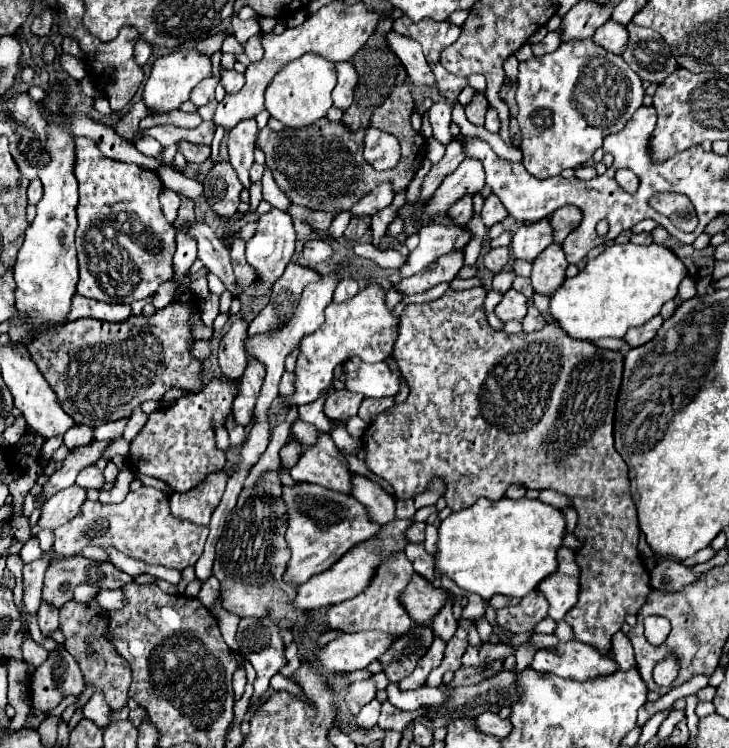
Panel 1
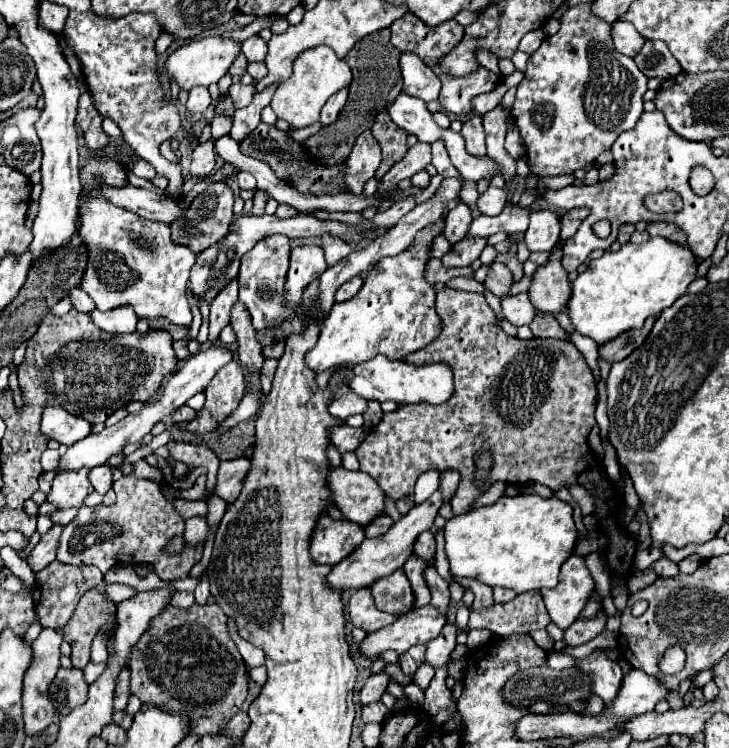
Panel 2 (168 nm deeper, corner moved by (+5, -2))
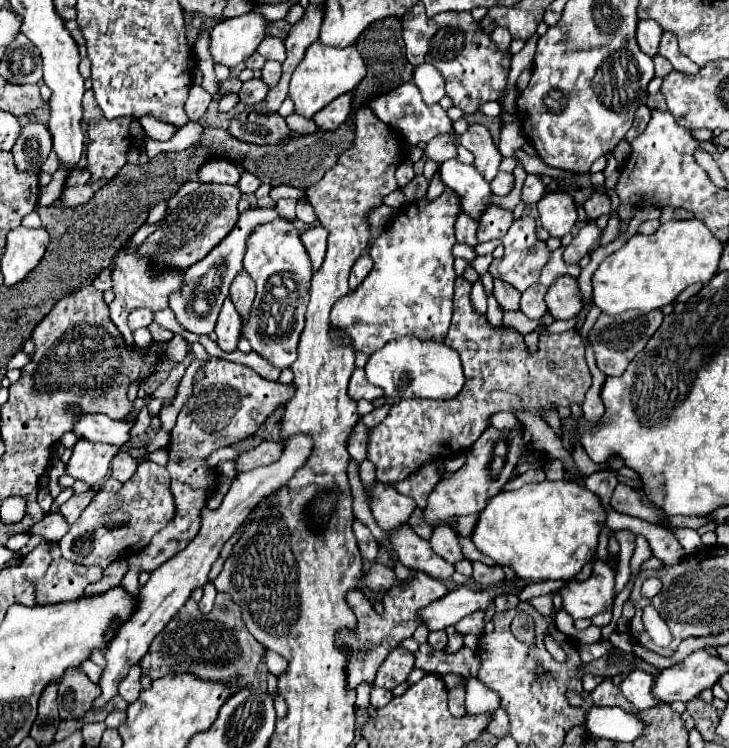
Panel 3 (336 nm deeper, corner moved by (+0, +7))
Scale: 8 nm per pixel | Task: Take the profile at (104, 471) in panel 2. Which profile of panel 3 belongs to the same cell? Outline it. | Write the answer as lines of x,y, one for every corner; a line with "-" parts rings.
120,450
112,460
112,478
120,482
128,482
134,476
136,468
138,468
138,460
136,458
132,460
132,456
126,450

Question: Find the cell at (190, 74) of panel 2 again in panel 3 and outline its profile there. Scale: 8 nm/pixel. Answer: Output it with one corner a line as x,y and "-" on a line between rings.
258,10
216,24
210,46
214,62
222,62
228,68
234,68
236,64
250,58
266,38
266,24
266,18

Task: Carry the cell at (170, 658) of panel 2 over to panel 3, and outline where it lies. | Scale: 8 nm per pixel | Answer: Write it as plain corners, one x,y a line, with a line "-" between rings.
220,592
210,614
202,614
198,604
188,600
178,616
174,616
174,620
170,620
170,624
162,630
162,634
154,638
150,650
140,660
140,666
152,680
166,676
166,672
194,672
194,676
208,680
232,680
234,676
242,676
242,688
246,688
252,684
256,666
264,652
264,644
250,636
242,620
240,606
228,594

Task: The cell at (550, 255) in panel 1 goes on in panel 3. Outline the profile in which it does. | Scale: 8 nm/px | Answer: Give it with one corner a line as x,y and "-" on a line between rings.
562,276
558,278
546,294
546,304
550,314
556,320
570,320
574,316
578,316
584,308
582,304
582,296
578,290
578,282
570,276

